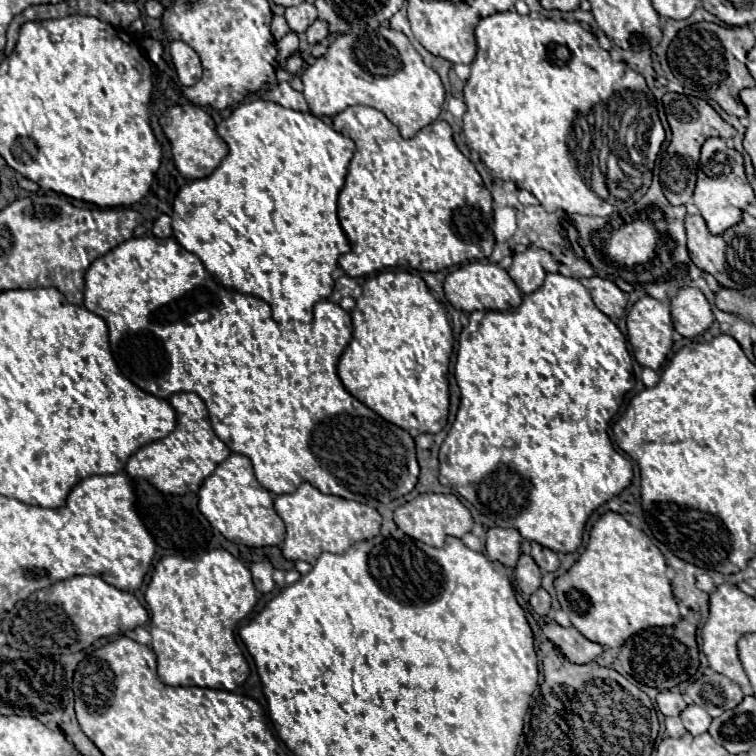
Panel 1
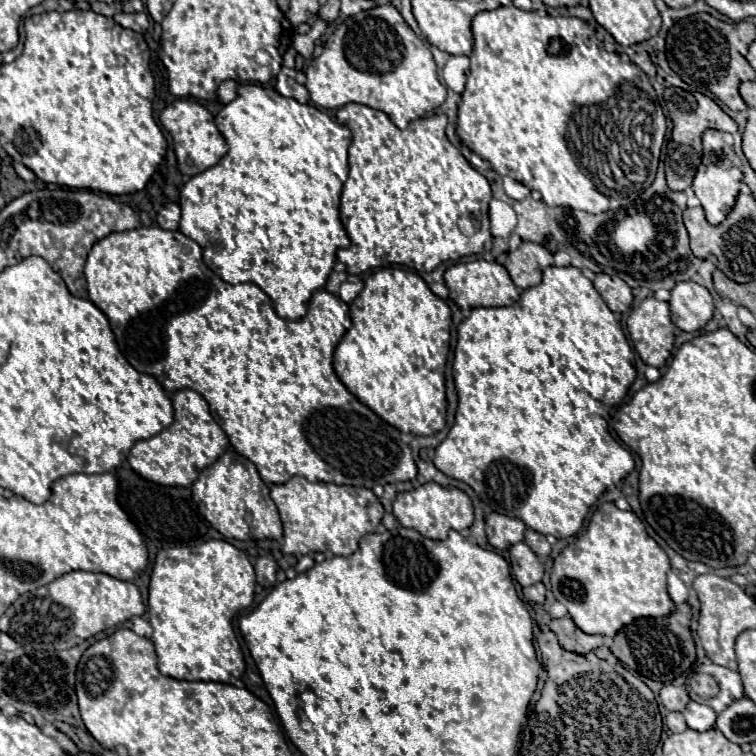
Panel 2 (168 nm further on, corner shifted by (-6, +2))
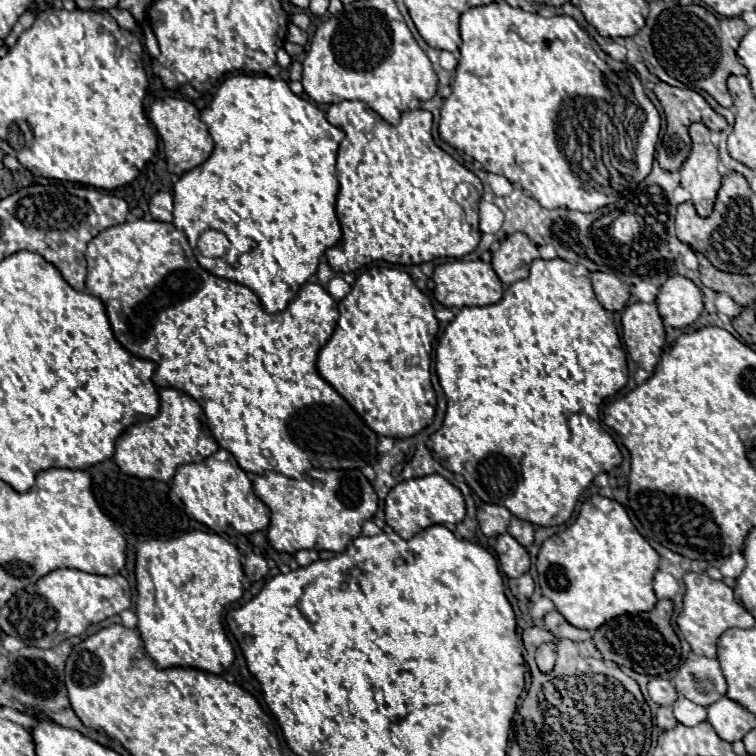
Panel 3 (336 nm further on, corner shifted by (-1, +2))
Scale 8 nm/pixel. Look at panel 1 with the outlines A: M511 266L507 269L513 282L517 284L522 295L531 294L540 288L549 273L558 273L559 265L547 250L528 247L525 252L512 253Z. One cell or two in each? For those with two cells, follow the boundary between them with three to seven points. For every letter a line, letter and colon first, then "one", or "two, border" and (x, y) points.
A: one

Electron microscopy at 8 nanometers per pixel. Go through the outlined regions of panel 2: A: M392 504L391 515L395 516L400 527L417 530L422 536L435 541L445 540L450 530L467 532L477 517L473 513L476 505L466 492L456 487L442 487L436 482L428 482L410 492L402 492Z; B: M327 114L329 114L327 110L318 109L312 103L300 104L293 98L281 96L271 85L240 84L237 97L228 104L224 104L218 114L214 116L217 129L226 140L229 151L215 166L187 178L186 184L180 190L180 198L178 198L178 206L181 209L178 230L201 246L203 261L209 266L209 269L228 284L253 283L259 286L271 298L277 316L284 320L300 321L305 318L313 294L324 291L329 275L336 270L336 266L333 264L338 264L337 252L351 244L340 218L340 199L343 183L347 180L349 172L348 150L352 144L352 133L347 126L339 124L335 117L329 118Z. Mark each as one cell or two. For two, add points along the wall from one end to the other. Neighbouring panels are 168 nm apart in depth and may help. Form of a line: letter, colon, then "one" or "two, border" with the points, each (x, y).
A: one
B: one

